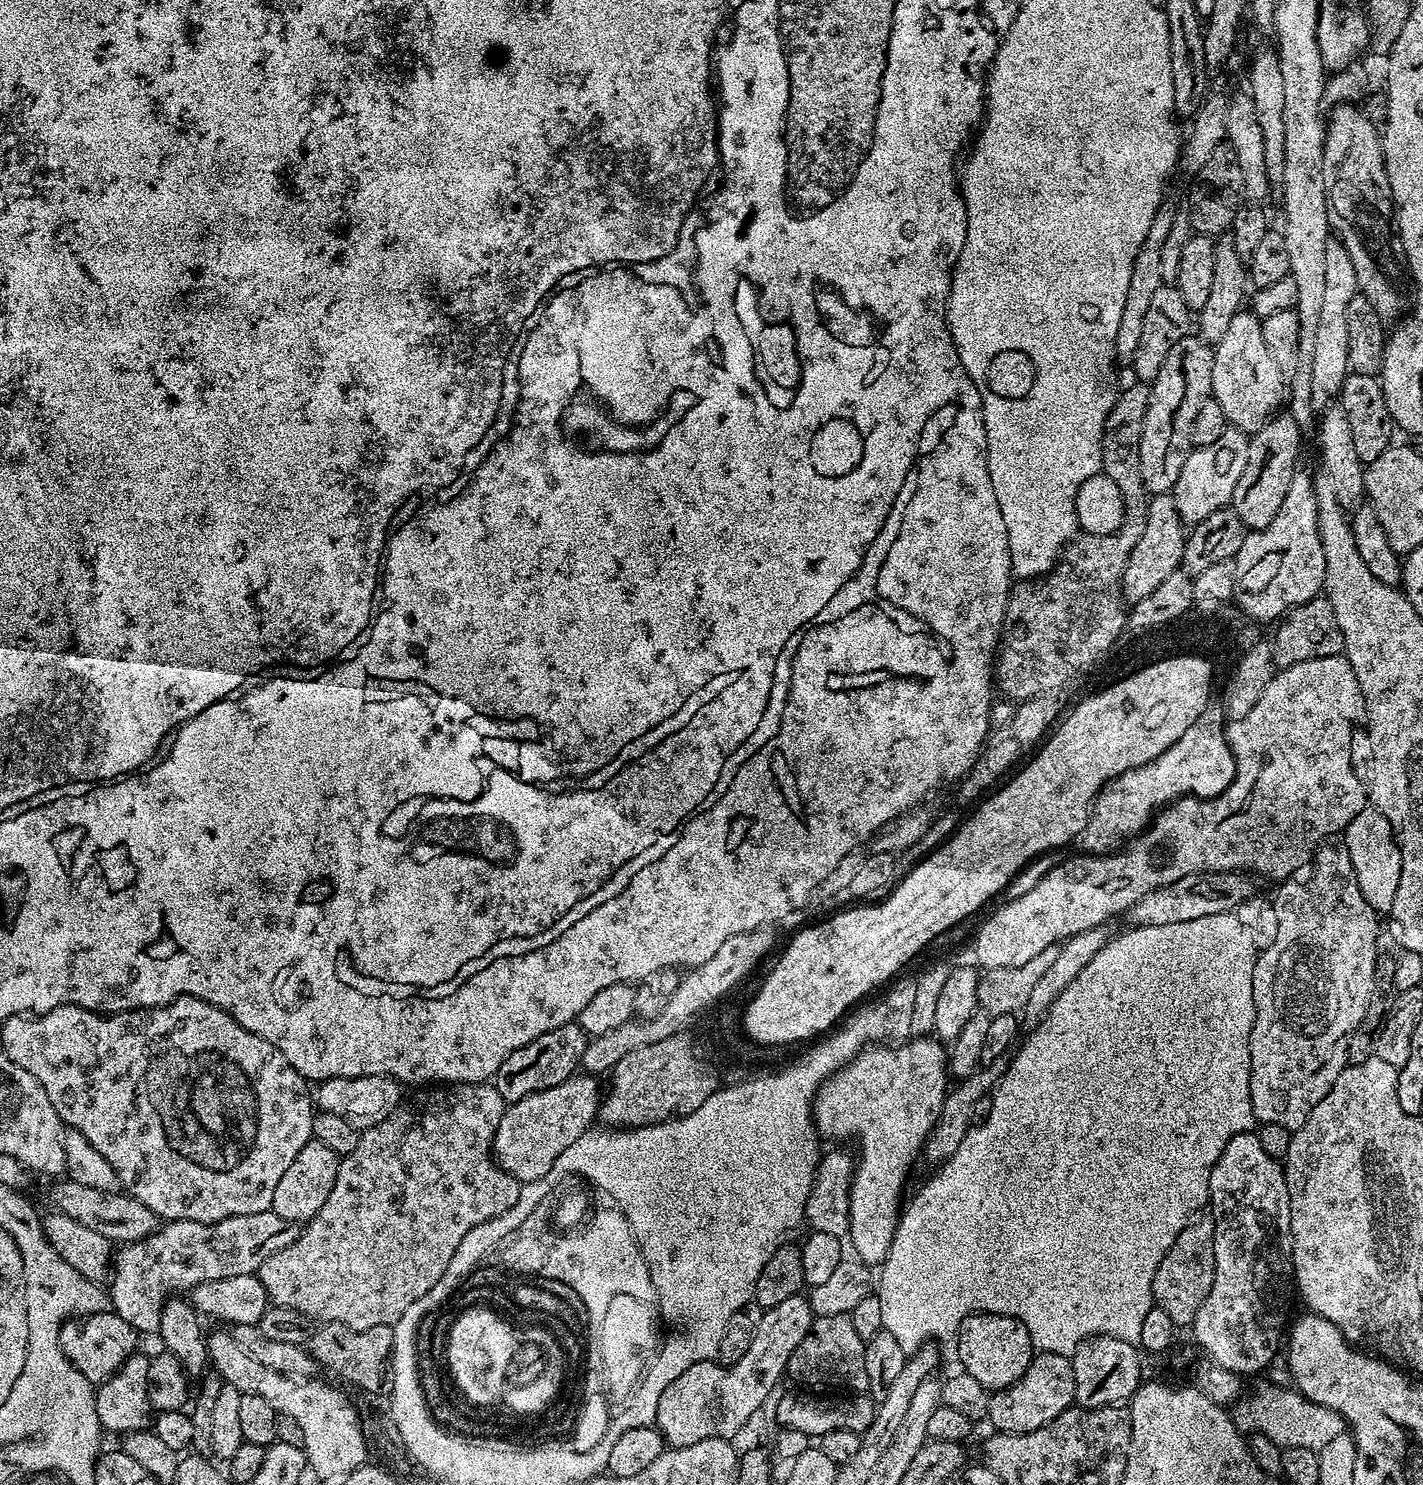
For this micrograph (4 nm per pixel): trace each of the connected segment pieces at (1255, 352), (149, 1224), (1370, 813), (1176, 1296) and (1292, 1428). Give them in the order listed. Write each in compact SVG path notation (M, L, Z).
M1250 310L1234 314L1226 334L1215 341L1212 353L1212 395L1211 399L1222 406L1225 421L1231 427L1246 433L1262 430L1268 420L1281 411L1286 396L1286 378L1266 346L1262 335L1261 317Z
M67 1178L55 1181L53 1184L55 1185L49 1190L48 1198L55 1211L80 1222L82 1226L99 1232L113 1243L140 1241L156 1232L162 1223L159 1216L127 1193L118 1190L114 1192L93 1190L90 1186L84 1186Z
M1366 806L1346 825L1342 839L1342 847L1350 854L1350 862L1354 862L1354 874L1358 878L1358 890L1362 890L1362 898L1370 902L1376 913L1391 913L1394 894L1398 894L1398 878L1402 878L1402 854L1398 850L1394 830L1390 822L1386 822L1386 814Z
M1198 1214L1174 1238L1174 1246L1166 1250L1166 1258L1158 1262L1158 1270L1154 1270L1154 1286L1152 1298L1155 1307L1166 1310L1170 1322L1178 1326L1191 1326L1202 1307L1202 1302L1210 1294L1210 1286L1214 1286L1216 1263L1214 1262L1214 1226L1216 1219L1211 1214Z
M1260 1384L1256 1388L1257 1396L1250 1404L1253 1427L1276 1445L1283 1449L1297 1446L1320 1451L1331 1439L1347 1431L1344 1416L1328 1407L1311 1403L1295 1389L1288 1388L1278 1384Z

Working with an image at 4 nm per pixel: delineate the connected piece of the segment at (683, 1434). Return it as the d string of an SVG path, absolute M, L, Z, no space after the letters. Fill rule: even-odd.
M801 1294L794 1298L786 1298L773 1308L765 1308L762 1314L762 1322L758 1322L758 1330L754 1334L754 1342L750 1342L750 1350L738 1358L738 1362L727 1366L703 1360L697 1364L691 1364L666 1390L662 1390L662 1398L658 1398L658 1410L656 1411L655 1428L664 1436L665 1445L668 1448L681 1448L682 1446L694 1446L694 1442L706 1442L706 1438L722 1438L732 1440L752 1420L752 1415L768 1400L768 1395L776 1388L776 1383L785 1379L790 1354L798 1350L798 1342L806 1338L810 1330L814 1315L811 1302L807 1295Z

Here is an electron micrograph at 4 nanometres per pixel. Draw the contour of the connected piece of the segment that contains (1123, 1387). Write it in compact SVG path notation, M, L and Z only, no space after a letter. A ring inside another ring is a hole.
M1098 1335L1083 1340L1070 1357L1076 1383L1075 1403L1081 1408L1101 1408L1131 1401L1142 1383L1139 1355L1137 1345L1122 1342L1122 1338Z

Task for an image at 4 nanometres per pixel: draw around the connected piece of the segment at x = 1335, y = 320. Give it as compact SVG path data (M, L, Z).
M1338 239L1326 242L1326 283L1322 298L1322 310L1318 313L1318 335L1314 342L1312 363L1312 405L1318 410L1328 407L1339 397L1344 379L1350 375L1348 355L1350 354L1350 326L1346 322L1346 309L1359 293L1358 274L1354 272L1354 261L1346 246Z

